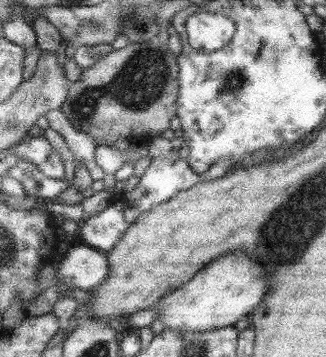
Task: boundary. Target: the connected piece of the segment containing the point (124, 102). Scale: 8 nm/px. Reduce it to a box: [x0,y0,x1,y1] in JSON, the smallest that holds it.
[62,43,179,146]

